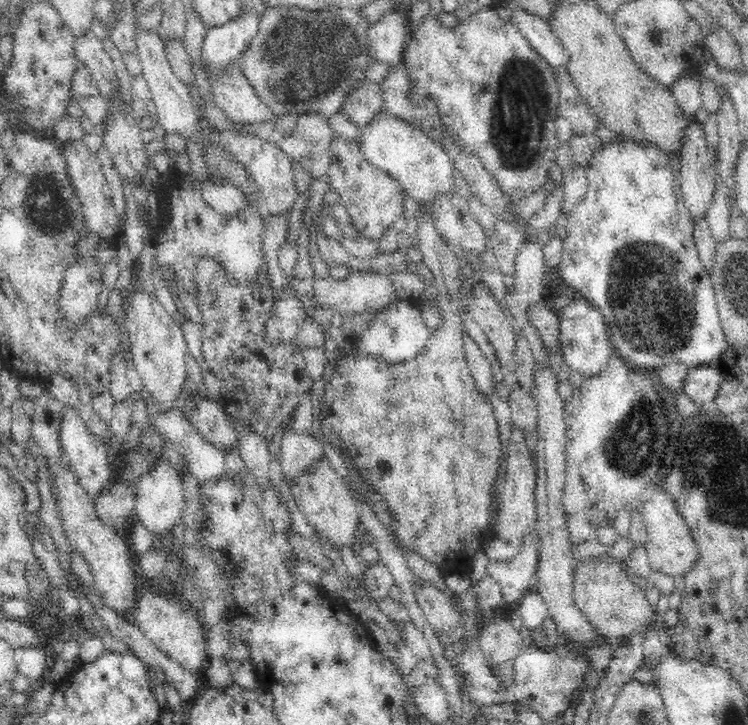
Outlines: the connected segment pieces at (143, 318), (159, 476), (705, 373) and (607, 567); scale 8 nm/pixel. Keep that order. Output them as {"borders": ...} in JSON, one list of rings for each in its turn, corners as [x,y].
{"borders":[[[[146,290],[131,292],[126,298],[123,309],[126,318],[122,327],[128,334],[132,368],[142,379],[143,388],[151,395],[157,411],[171,410],[176,407],[177,397],[182,391],[182,384],[187,375],[186,352],[187,342],[180,324],[166,312],[164,306],[158,301],[153,301]]],[[[168,461],[158,463],[148,475],[141,476],[137,482],[136,500],[134,516],[140,519],[152,534],[166,534],[170,528],[182,523],[182,510],[186,506],[182,479]]],[[[709,365],[691,366],[681,391],[696,404],[707,405],[714,403],[722,385],[724,377],[716,368]]],[[[603,555],[590,558],[579,562],[575,570],[575,605],[613,650],[624,647],[634,634],[644,635],[646,631],[654,628],[658,620],[656,605],[650,602],[646,595],[646,592],[634,586],[631,576],[624,573],[621,563],[613,557]]]]}

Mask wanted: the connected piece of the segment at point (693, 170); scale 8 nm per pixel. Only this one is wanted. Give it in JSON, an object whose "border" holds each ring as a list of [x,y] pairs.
{"border":[[[692,117],[692,126],[685,132],[685,146],[680,158],[680,188],[685,200],[685,207],[693,216],[693,221],[700,222],[707,216],[707,210],[713,201],[714,176],[713,160],[702,124]]]}

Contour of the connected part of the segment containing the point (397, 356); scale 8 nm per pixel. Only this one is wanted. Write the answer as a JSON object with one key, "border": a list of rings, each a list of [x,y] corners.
{"border":[[[402,299],[390,308],[376,314],[376,318],[367,324],[365,331],[359,336],[358,348],[380,357],[389,364],[404,363],[422,353],[431,335],[431,330],[422,320],[421,310],[415,300]]]}

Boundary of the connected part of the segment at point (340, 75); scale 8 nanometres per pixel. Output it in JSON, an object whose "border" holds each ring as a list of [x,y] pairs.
{"border":[[[283,5],[268,9],[259,21],[256,38],[251,40],[248,50],[239,60],[239,67],[244,76],[255,87],[257,95],[272,107],[278,114],[318,113],[324,116],[337,115],[345,106],[355,88],[361,87],[366,81],[366,71],[372,64],[378,62],[376,56],[368,56],[368,42],[360,44],[356,40],[356,28],[344,24],[336,18],[334,8],[328,6],[324,12],[306,12],[300,7]]]}

